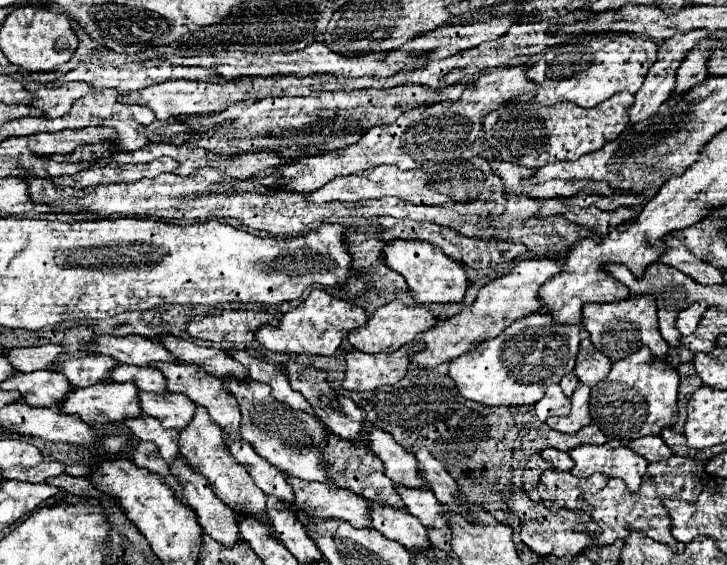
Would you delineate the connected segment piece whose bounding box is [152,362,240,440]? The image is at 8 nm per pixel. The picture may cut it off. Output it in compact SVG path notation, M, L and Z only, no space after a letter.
M152 364L154 368L162 370L162 374L168 380L168 392L180 392L186 394L190 400L196 400L196 404L204 406L210 412L210 418L224 430L224 434L230 440L238 440L240 438L240 408L236 404L236 398L224 388L224 382L216 376L206 374L204 370L198 370L198 366L194 364Z

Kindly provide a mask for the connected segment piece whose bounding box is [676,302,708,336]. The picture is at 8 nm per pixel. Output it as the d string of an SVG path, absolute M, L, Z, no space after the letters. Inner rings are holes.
M694 302L692 306L688 306L686 310L682 310L682 312L678 314L678 318L676 318L676 328L680 330L682 336L688 336L688 334L692 334L692 332L696 330L696 326L698 326L698 322L700 322L700 316L704 314L706 308L708 308L708 306L706 306L704 302Z

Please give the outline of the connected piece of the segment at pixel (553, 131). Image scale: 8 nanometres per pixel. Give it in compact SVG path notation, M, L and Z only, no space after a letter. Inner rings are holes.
M618 92L616 96L604 100L596 108L580 108L576 104L554 104L540 106L532 102L510 100L496 108L496 112L488 112L484 116L482 128L488 146L508 162L516 162L526 168L542 168L554 162L572 162L582 154L594 152L602 148L606 142L616 140L616 136L630 122L630 108L634 104L634 94Z

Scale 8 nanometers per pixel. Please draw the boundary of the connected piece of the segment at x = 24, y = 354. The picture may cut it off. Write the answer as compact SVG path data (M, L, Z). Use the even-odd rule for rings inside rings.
M44 344L36 348L14 348L6 350L10 364L18 372L34 372L34 370L48 370L54 362L64 358L64 348L60 344Z

